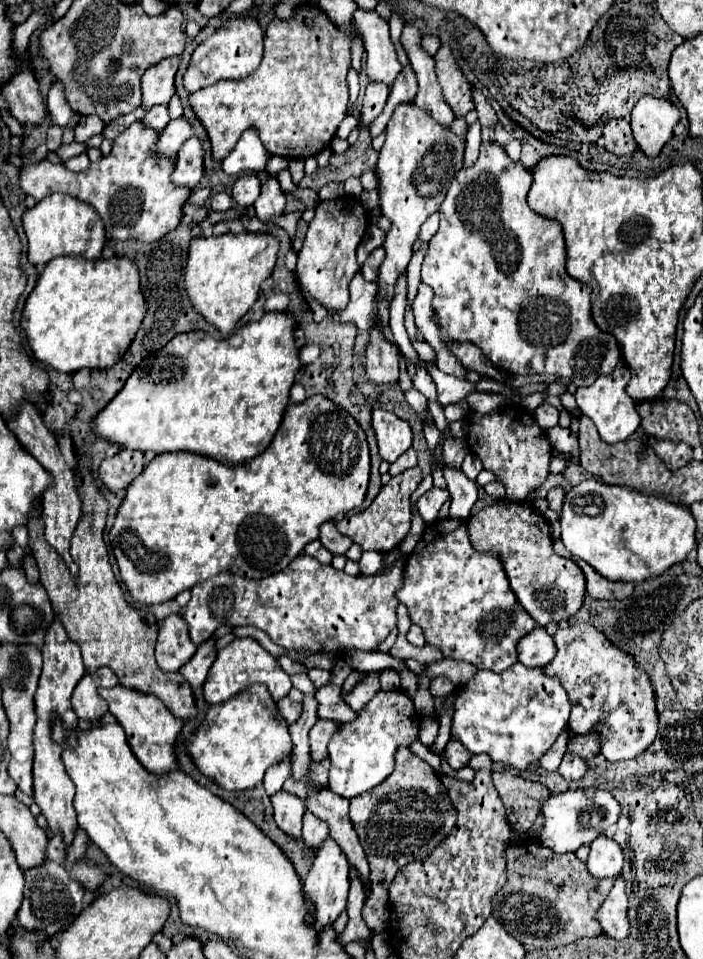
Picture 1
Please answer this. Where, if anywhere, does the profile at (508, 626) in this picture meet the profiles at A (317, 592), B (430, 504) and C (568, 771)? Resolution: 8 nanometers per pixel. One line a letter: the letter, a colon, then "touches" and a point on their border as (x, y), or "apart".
A: touches (401, 580)
B: touches (431, 522)
C: apart

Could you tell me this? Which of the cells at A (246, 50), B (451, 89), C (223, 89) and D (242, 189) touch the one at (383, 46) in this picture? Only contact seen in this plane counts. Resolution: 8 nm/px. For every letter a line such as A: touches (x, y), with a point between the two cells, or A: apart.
A: apart
B: apart
C: touches (358, 29)
D: apart

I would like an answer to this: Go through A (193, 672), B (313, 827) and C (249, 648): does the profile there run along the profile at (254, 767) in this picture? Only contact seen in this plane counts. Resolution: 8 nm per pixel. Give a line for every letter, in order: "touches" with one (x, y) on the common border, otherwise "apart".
A: apart
B: apart
C: touches (245, 688)

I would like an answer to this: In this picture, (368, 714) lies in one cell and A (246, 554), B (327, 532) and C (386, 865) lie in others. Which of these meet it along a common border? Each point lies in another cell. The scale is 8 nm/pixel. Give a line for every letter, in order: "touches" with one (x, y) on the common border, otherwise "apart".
A: apart
B: apart
C: touches (386, 778)

